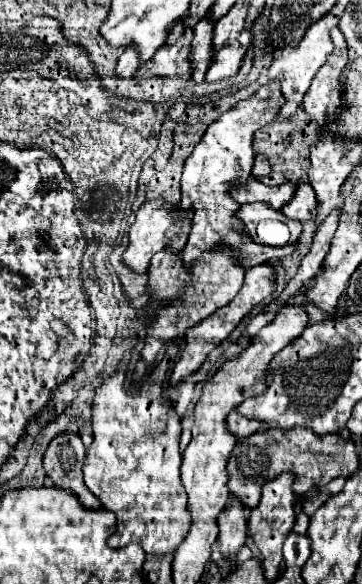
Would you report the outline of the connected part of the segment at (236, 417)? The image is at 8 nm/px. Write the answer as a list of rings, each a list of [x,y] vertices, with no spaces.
[[[237,410],[229,414],[227,426],[229,426],[229,430],[231,430],[237,438],[245,438],[245,436],[249,436],[249,432],[253,432],[253,430],[259,432],[259,430],[269,428],[269,426],[267,426],[265,422],[261,422],[261,420],[251,420],[251,418],[243,416],[243,414],[237,414]]]

